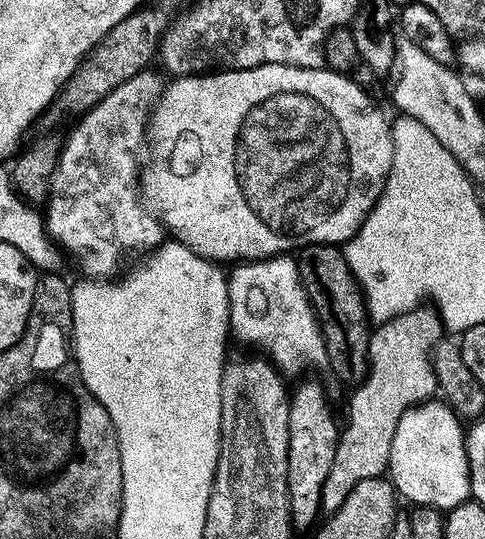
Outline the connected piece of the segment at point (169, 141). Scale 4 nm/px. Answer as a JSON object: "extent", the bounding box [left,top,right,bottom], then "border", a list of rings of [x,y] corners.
{"extent":[142,65,392,265],"border":[[[270,65],[269,67],[255,67],[249,71],[221,71],[219,73],[209,73],[203,77],[180,77],[167,84],[163,97],[155,104],[150,116],[150,139],[160,146],[160,160],[152,168],[145,170],[142,175],[142,195],[147,206],[162,220],[167,234],[177,243],[183,243],[190,248],[195,255],[200,255],[203,259],[211,259],[214,263],[221,265],[239,265],[245,261],[259,261],[261,259],[274,259],[278,255],[286,255],[295,252],[297,249],[306,247],[317,247],[325,243],[328,247],[340,247],[346,245],[359,233],[362,225],[367,221],[369,213],[376,208],[380,201],[380,194],[384,191],[384,186],[388,180],[388,174],[392,168],[392,132],[390,123],[384,120],[384,115],[372,104],[372,99],[356,83],[351,83],[352,79],[347,75],[342,75],[331,69],[321,69],[311,71],[305,67],[283,67],[282,65]]]}

